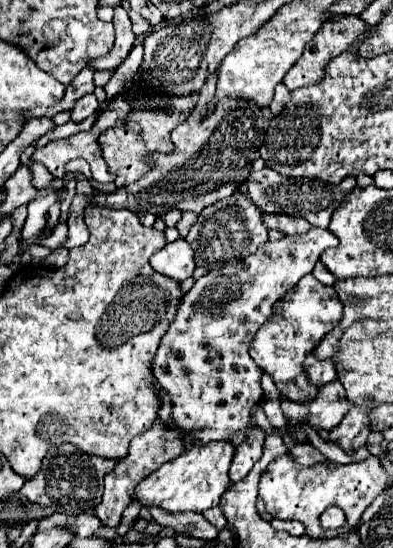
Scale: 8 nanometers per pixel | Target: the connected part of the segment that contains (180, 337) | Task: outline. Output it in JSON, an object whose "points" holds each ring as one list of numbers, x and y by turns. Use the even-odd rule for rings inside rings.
{"points":[[312,227,310,233,302,237,282,237,280,241,274,243,268,241,266,245,258,247,254,255,238,261,232,267,212,269,192,285,192,289,178,303,176,317,170,323,166,335,160,339,160,347,152,361,152,373,158,385,172,399,170,415,176,429,161,427,157,420,148,431,130,441,128,455,120,459,116,467,104,477,104,497,102,503,94,509,94,515,102,521,102,525,116,527,120,523,122,511,130,505,130,491,134,491,134,485,138,485,144,477,154,473,162,463,174,461,192,445,208,445,212,441,232,441,234,433,246,429,246,425,250,423,252,407,262,399,262,387,260,387,262,371,248,355,250,341,254,339,256,331,272,317,274,305,280,299,284,299,284,295,290,289,294,289,304,275,312,273,322,251,336,245,338,237,334,237,328,229]]}

